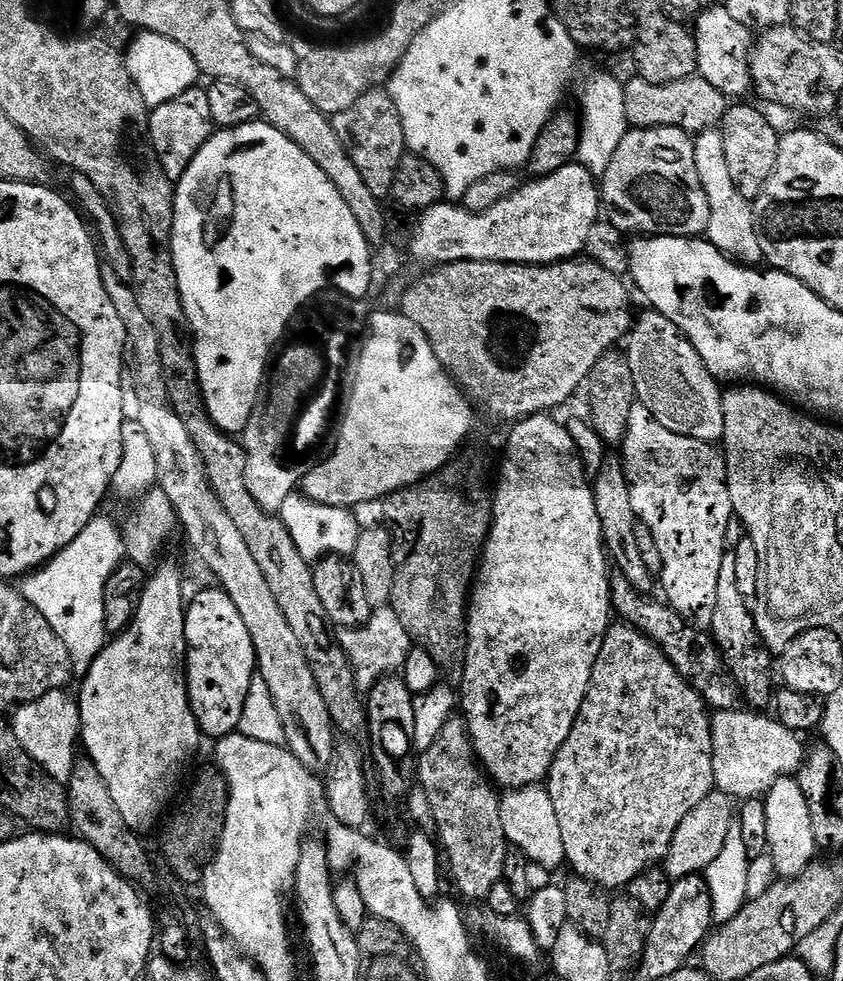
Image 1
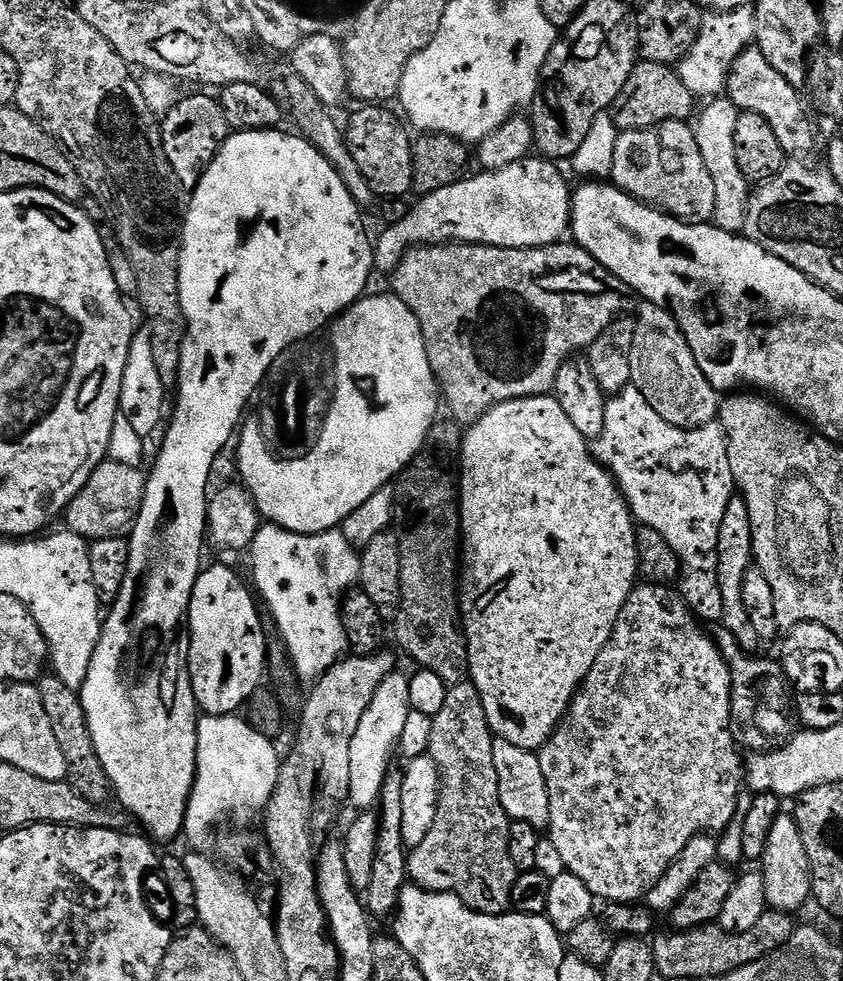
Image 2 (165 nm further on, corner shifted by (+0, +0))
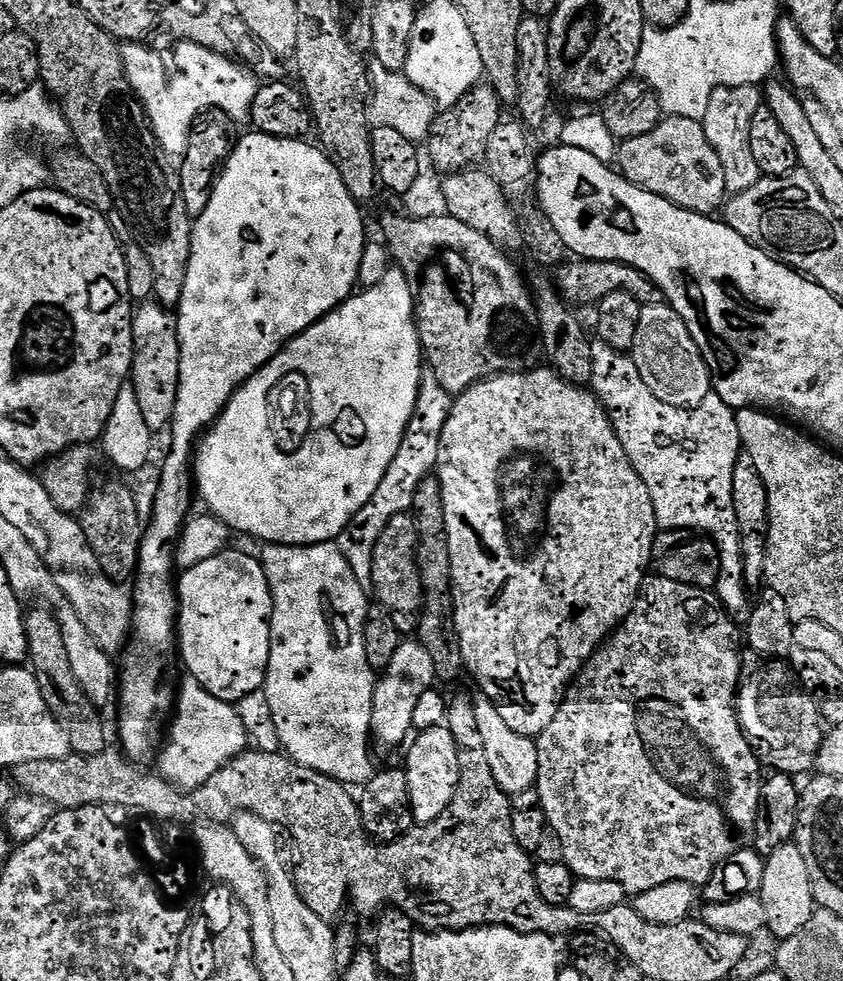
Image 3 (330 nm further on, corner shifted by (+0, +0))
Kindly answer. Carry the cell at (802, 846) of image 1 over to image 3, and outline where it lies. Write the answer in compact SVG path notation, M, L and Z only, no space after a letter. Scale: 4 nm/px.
M781 846L771 853L764 861L764 871L759 873L758 876L758 895L760 898L760 905L764 911L764 923L767 931L773 932L776 935L777 941L790 938L794 934L806 927L806 925L813 923L814 915L817 911L816 900L812 896L812 887L810 886L810 878L808 877L808 871L804 865L804 860L801 858L800 853L796 851L792 846Z

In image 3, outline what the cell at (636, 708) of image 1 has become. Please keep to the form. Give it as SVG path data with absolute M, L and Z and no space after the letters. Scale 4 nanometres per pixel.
M655 574L645 575L640 591L636 593L624 619L593 652L591 660L580 669L565 691L554 718L548 723L546 730L535 737L538 774L534 791L538 794L544 816L548 819L551 835L560 846L563 863L567 864L573 877L616 882L628 894L654 890L654 886L666 886L666 882L690 882L693 886L703 886L710 878L713 868L717 868L725 860L733 859L741 851L740 831L744 824L753 823L754 813L758 808L757 801L753 799L754 785L757 783L756 775L762 772L762 765L748 745L748 739L734 715L734 697L740 682L741 665L738 660L736 664L735 650L728 648L730 620L719 607L707 608L700 596L703 595L699 588L670 582L670 578Z

